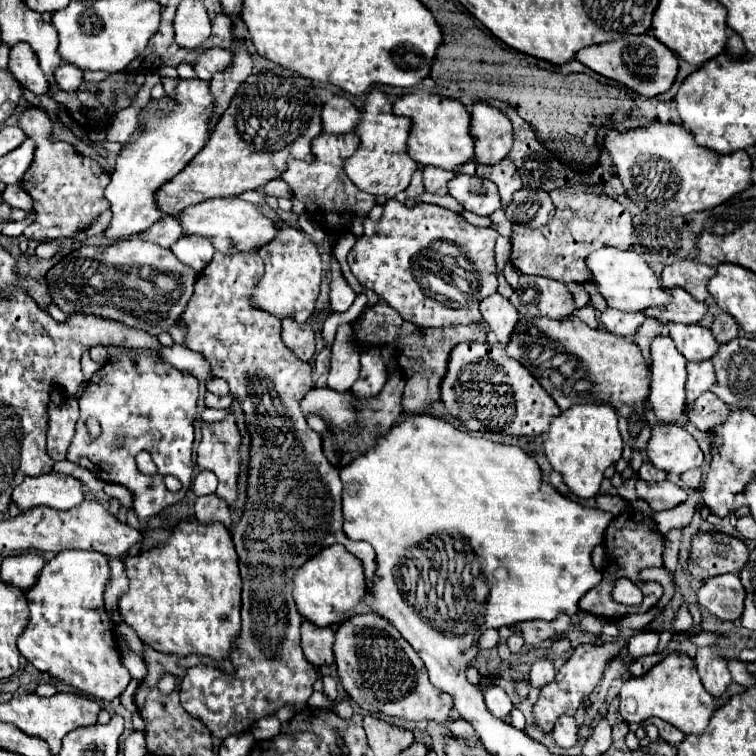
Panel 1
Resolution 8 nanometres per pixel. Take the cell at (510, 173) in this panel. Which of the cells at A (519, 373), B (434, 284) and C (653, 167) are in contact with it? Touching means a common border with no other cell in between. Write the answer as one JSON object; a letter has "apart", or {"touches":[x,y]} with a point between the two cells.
{"A":"apart","B":"apart","C":"apart"}

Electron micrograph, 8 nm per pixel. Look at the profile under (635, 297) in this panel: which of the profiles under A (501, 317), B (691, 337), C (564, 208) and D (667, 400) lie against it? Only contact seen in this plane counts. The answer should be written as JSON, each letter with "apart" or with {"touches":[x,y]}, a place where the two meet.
{"A":"apart","B":"apart","C":{"touches":[598,249]},"D":"apart"}

